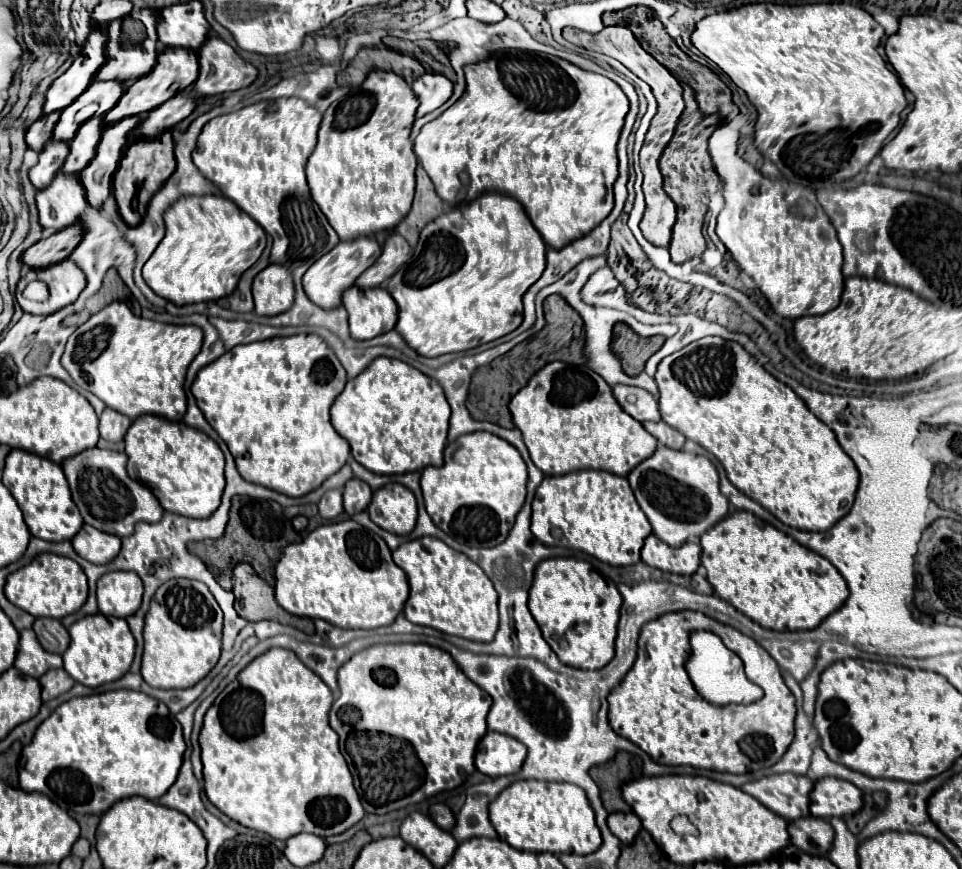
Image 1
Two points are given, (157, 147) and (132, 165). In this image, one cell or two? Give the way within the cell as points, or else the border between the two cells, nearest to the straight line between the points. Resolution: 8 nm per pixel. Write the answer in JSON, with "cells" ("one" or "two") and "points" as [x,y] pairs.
{"cells":"one","points":[[132,158],[129,164]]}

